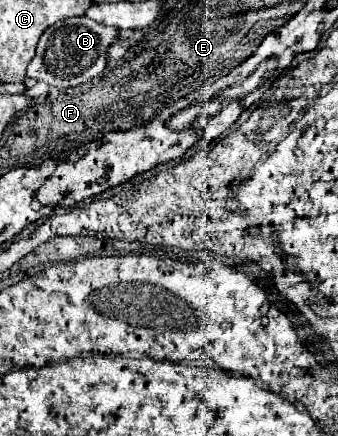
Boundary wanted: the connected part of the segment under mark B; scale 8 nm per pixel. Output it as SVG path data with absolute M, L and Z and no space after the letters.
M71 17L47 27L37 43L35 57L27 65L27 77L43 81L51 87L65 89L87 83L105 69L107 47L117 39L119 31L87 17Z

